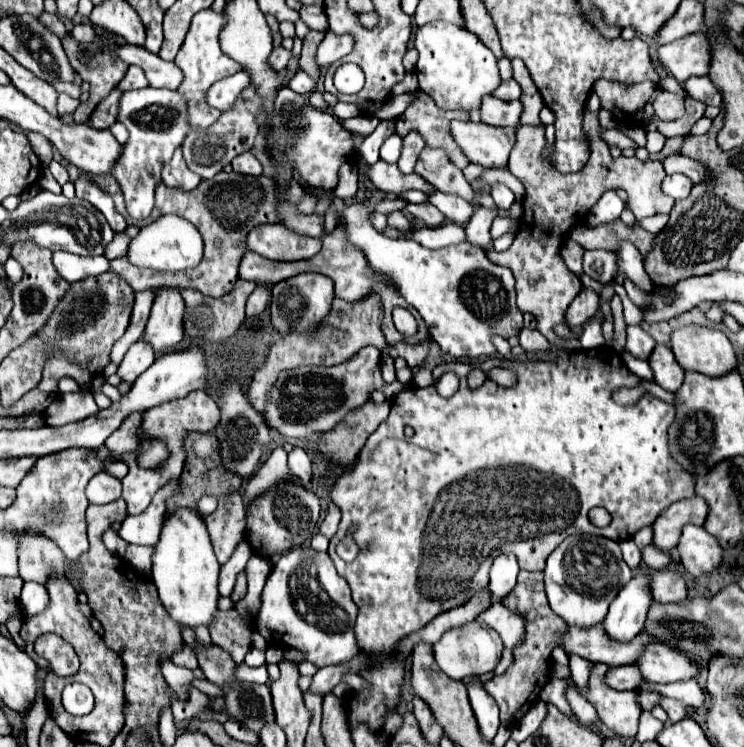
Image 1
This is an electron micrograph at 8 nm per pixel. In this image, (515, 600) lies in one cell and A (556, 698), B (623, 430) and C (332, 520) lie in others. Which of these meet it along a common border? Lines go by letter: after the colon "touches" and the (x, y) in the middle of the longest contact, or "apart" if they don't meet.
A: touches (541, 688)
B: touches (529, 570)
C: apart

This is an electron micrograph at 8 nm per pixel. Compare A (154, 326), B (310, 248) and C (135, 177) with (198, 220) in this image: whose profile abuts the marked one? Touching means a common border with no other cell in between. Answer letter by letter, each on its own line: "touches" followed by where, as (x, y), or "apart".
A: touches (170, 287)
B: touches (255, 226)
C: touches (153, 199)

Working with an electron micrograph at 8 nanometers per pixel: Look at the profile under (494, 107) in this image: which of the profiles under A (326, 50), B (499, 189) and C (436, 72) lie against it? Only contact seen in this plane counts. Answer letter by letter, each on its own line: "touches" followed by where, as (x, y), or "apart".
A: apart
B: apart
C: touches (481, 99)

